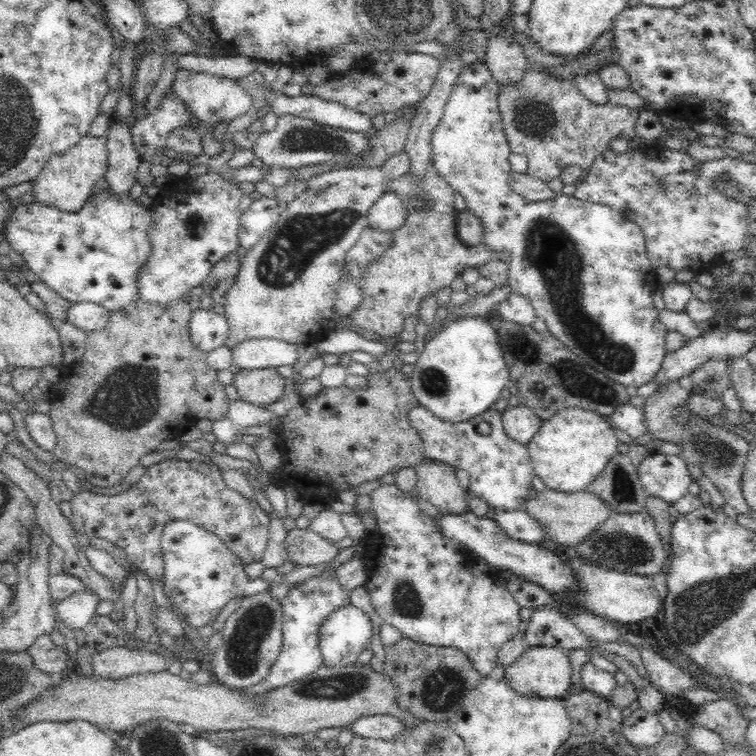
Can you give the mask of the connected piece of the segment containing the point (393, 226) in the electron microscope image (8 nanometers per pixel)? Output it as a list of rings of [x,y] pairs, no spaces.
[[[394,191],[384,193],[368,210],[367,227],[383,232],[394,232],[401,228],[407,219],[408,205]]]

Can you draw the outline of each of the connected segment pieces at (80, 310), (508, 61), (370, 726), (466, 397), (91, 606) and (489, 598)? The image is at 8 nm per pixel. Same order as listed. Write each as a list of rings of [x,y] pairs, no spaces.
[[[93,302],[71,303],[65,320],[86,332],[102,330],[110,320],[111,312]]]
[[[512,12],[508,13],[500,22],[500,32],[496,36],[488,35],[485,65],[491,70],[491,75],[500,86],[510,86],[520,82],[529,63],[522,46],[516,41],[516,30],[510,23]]]
[[[376,714],[358,718],[356,721],[342,726],[341,729],[351,727],[356,735],[364,738],[384,738],[392,740],[392,738],[396,738],[404,730],[404,726],[405,724],[394,716]]]
[[[491,315],[486,317],[460,317],[447,322],[440,332],[428,343],[416,358],[415,370],[410,379],[412,393],[418,405],[432,411],[432,415],[448,422],[467,421],[470,417],[493,408],[494,402],[502,396],[502,388],[511,384],[511,375],[502,355],[502,345],[498,342]]]
[[[94,591],[74,594],[53,606],[55,620],[64,622],[64,625],[74,632],[84,629],[95,616],[99,603],[100,599]]]
[[[396,483],[380,485],[369,495],[372,498],[371,508],[376,514],[377,526],[376,530],[364,540],[364,553],[362,555],[366,558],[367,580],[363,586],[370,595],[370,601],[372,601],[372,605],[374,605],[376,609],[376,613],[383,619],[384,623],[394,626],[404,638],[410,638],[421,644],[438,647],[453,647],[462,651],[462,653],[466,654],[470,659],[474,668],[483,677],[486,677],[495,667],[496,654],[498,654],[500,648],[508,642],[510,638],[514,638],[519,630],[521,621],[520,606],[515,602],[512,594],[505,587],[495,583],[493,576],[487,576],[478,571],[475,567],[473,557],[470,554],[459,552],[458,546],[440,532],[439,526],[435,524],[435,519],[424,513],[424,511],[418,507],[418,503],[403,490],[400,490],[400,487],[396,486]]]

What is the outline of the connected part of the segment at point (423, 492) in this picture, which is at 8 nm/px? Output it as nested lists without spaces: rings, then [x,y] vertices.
[[[424,457],[413,466],[417,474],[417,494],[436,506],[440,513],[468,512],[466,491],[457,481],[455,467]]]

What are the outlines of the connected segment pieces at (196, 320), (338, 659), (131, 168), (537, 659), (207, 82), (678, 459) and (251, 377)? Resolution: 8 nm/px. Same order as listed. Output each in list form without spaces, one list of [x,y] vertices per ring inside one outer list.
[[[196,309],[189,322],[189,333],[192,344],[204,352],[210,352],[225,344],[229,324],[225,315],[212,309]]]
[[[348,604],[332,612],[322,623],[319,650],[324,665],[352,665],[358,654],[371,649],[372,621],[364,610]]]
[[[112,121],[106,134],[109,166],[105,175],[109,192],[129,194],[138,168],[144,165],[132,143],[132,123]]]
[[[531,647],[504,670],[504,680],[521,696],[562,699],[575,688],[570,681],[574,674],[569,655],[557,647]]]
[[[182,69],[172,82],[170,93],[190,109],[190,113],[196,117],[196,121],[200,121],[200,125],[204,125],[206,131],[210,131],[215,123],[230,122],[245,113],[253,112],[252,98],[239,86],[237,80],[220,75]]]
[[[653,452],[642,460],[637,473],[649,496],[674,503],[688,494],[688,486],[695,482],[682,455]]]
[[[272,367],[242,369],[234,374],[232,384],[236,387],[240,400],[263,408],[267,404],[276,402],[284,394],[284,386],[286,386],[285,379]]]

